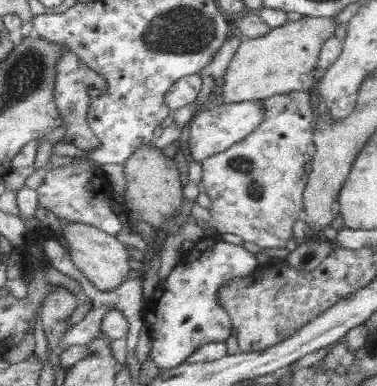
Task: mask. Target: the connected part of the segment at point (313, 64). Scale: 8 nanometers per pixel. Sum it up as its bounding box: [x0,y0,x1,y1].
[222,17,337,102]

